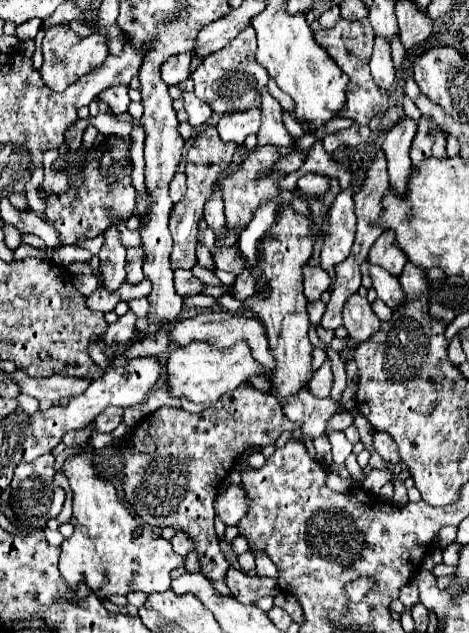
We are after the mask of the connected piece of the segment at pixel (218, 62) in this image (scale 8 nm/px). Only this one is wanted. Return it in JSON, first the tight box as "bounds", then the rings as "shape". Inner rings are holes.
{"bounds":[193,24,269,114],"shape":[[[247,24],[235,40],[229,42],[229,46],[209,54],[203,64],[193,72],[193,82],[195,82],[195,94],[205,100],[213,112],[217,114],[233,114],[233,112],[243,112],[247,108],[257,106],[257,100],[261,98],[261,90],[269,82],[269,74],[261,64],[255,60],[255,30],[251,24]]]}

